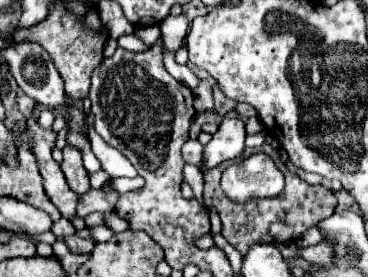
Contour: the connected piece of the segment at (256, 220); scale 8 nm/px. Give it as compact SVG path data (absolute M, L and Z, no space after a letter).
M272 148L270 156L275 164L279 164L283 176L285 176L285 188L277 198L255 198L253 202L247 204L233 204L233 202L225 202L225 194L219 196L221 186L219 186L219 178L221 172L229 166L229 164L221 164L217 168L209 168L209 172L205 172L205 190L203 190L203 200L205 206L215 206L219 210L221 222L223 222L223 236L227 238L227 242L231 246L235 246L243 256L245 252L249 252L249 248L253 244L279 244L279 242L295 242L303 236L303 232L311 226L317 226L317 222L321 222L323 218L333 214L333 208L337 204L333 192L325 186L311 186L303 180L299 180L295 174L291 174L287 170L287 166L283 162L279 162L277 158L278 151Z

